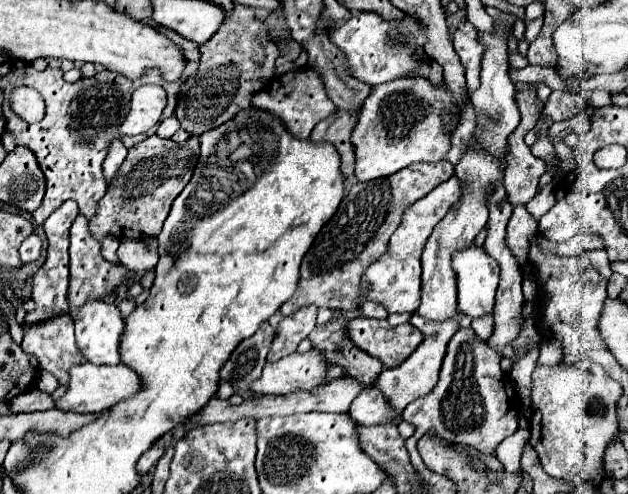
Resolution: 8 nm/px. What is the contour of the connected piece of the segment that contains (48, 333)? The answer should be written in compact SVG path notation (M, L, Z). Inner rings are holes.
M57 315L57 319L49 319L49 323L33 323L33 325L23 323L23 351L35 355L39 359L41 369L53 373L61 385L69 383L69 369L73 365L87 361L81 355L81 351L77 351L75 327L69 315Z

